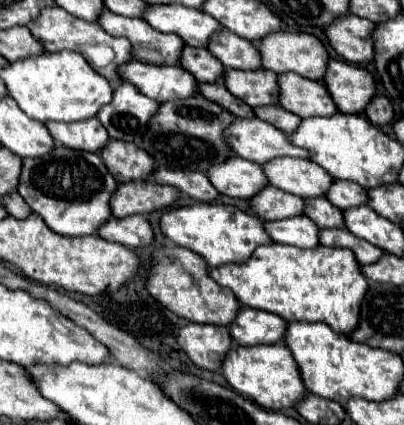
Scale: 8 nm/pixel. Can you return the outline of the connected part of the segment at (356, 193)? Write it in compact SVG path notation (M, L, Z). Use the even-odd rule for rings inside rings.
M335 181L327 191L327 199L339 209L367 205L367 191L351 181Z

